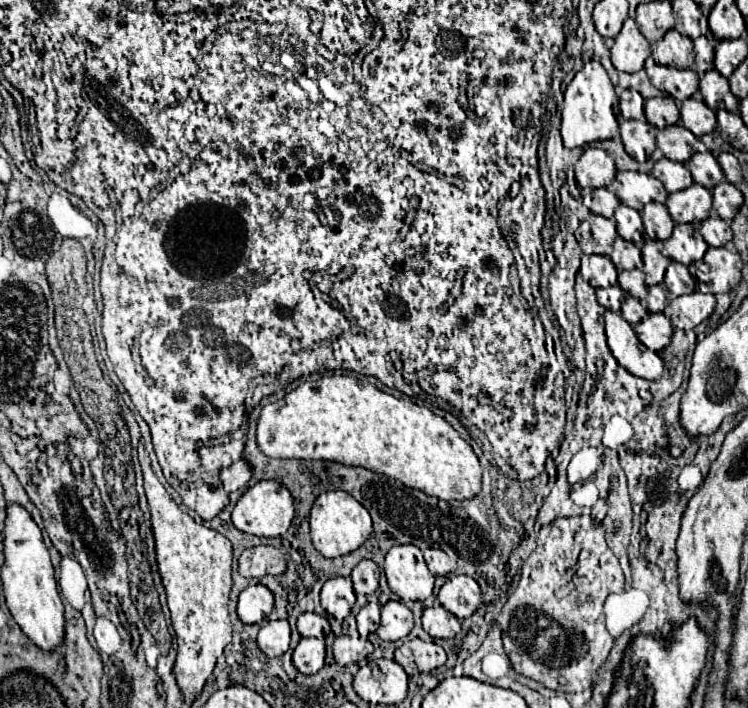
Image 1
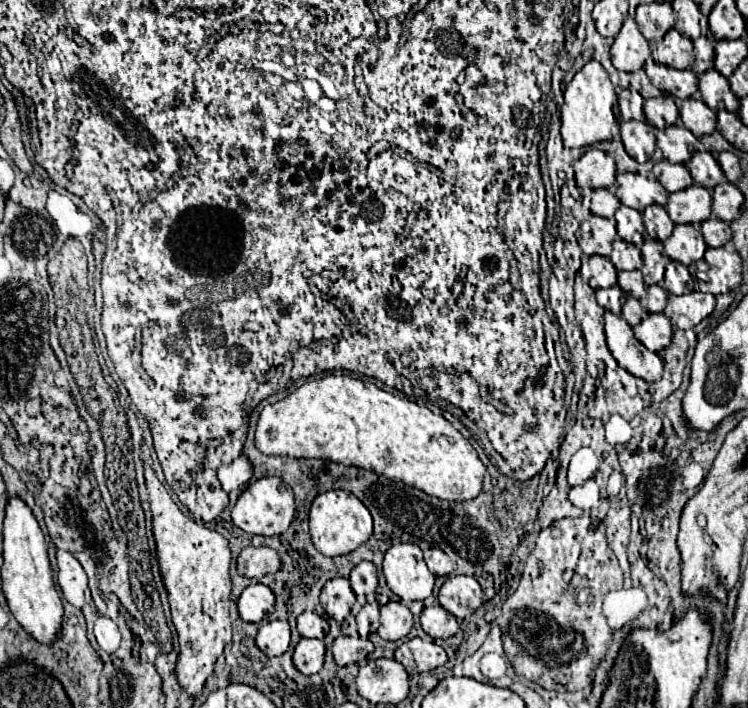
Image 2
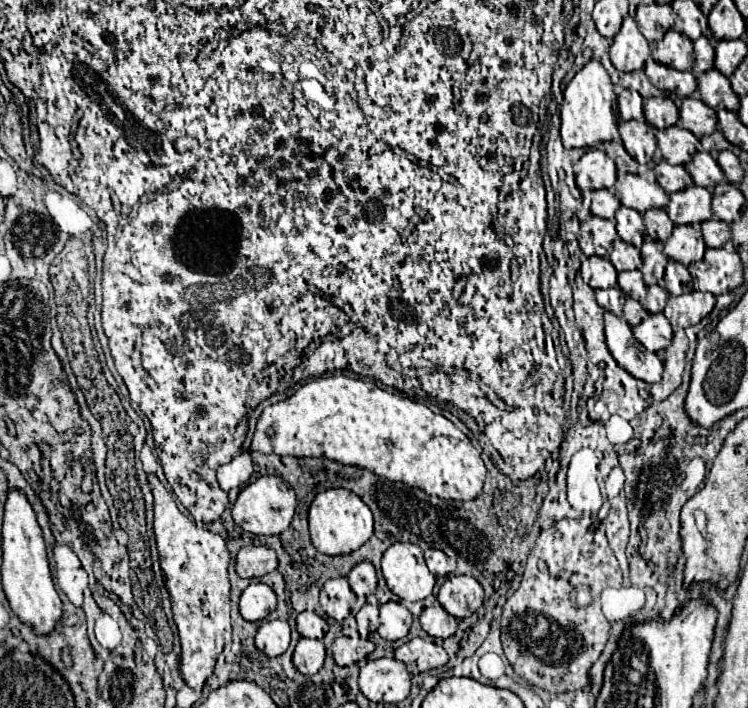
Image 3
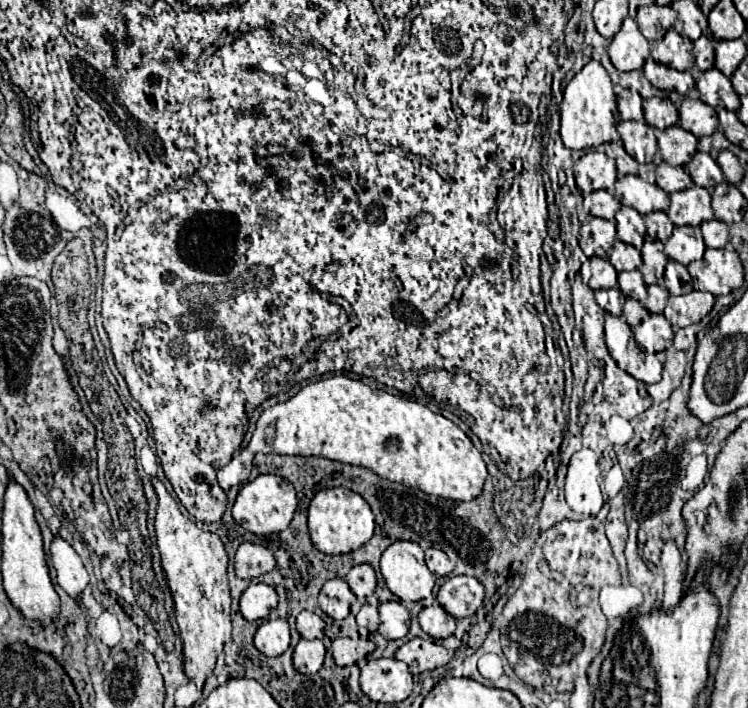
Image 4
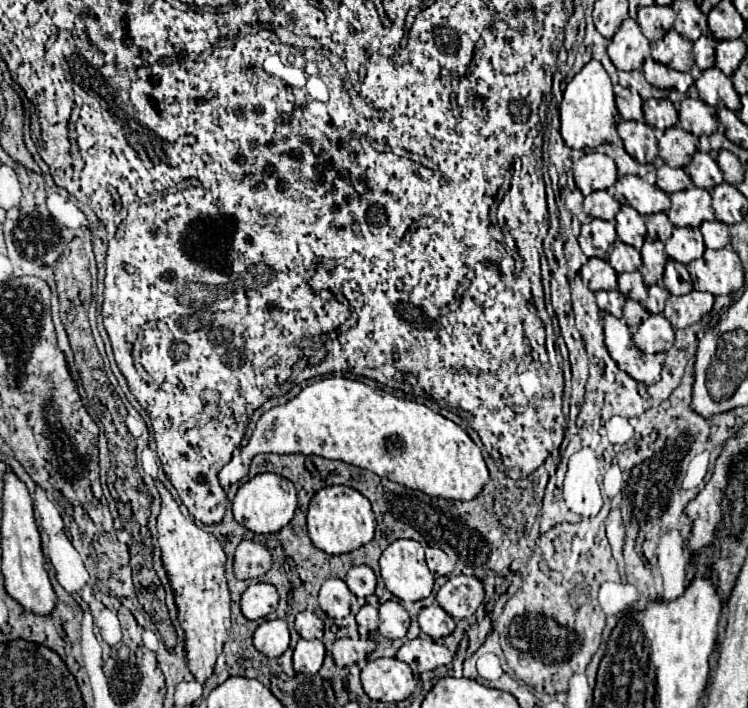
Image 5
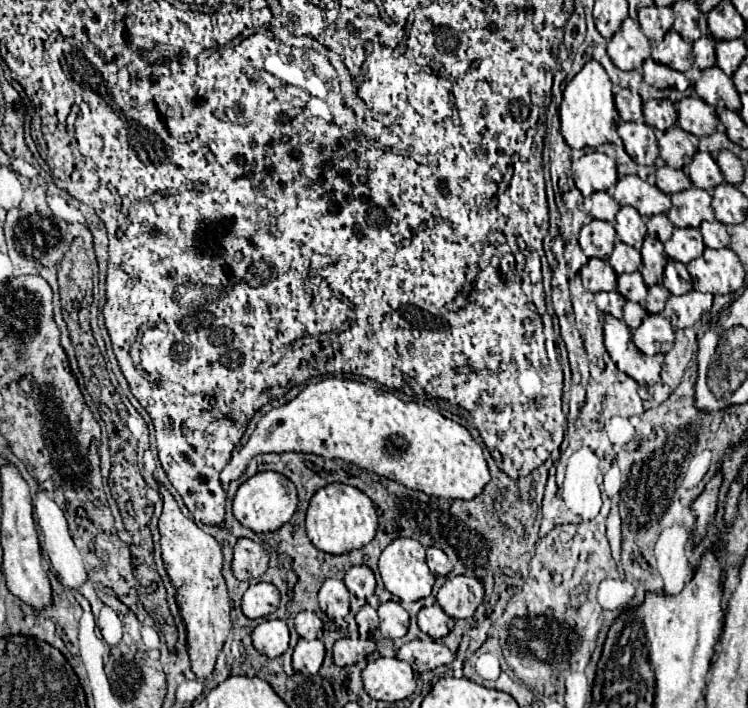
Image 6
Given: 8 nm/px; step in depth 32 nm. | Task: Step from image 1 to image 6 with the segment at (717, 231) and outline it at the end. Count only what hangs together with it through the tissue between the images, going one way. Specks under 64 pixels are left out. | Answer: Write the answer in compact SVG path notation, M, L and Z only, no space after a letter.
M702 222L700 230L708 248L726 248L730 244L730 236L722 222Z

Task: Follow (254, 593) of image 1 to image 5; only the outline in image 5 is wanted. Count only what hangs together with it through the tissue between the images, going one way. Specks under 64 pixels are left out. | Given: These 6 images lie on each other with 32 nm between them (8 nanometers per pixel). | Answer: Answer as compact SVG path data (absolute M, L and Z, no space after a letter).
M250 584L242 594L242 614L248 620L266 618L278 606L278 592L272 584Z

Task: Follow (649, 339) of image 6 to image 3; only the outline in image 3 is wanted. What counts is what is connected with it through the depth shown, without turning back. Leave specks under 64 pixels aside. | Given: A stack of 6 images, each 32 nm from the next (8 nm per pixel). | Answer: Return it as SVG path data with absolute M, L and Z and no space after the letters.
M650 314L640 322L640 326L634 326L634 338L648 350L658 352L666 350L672 344L672 327L664 318L664 314Z

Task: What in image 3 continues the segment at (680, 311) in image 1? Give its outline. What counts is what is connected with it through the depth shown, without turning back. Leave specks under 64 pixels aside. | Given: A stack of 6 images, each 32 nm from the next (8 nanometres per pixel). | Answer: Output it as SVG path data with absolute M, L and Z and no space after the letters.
M690 292L682 296L670 296L663 311L670 321L673 330L688 328L698 324L704 316L708 316L714 308L714 296L708 292Z

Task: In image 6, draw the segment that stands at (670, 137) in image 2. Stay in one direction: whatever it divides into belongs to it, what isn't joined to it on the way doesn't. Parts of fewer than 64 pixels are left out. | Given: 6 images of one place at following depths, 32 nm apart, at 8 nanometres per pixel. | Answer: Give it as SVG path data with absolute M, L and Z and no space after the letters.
M680 126L668 128L660 140L660 156L670 168L686 168L692 162L692 156L696 152L696 146L690 140L690 134L680 130Z

